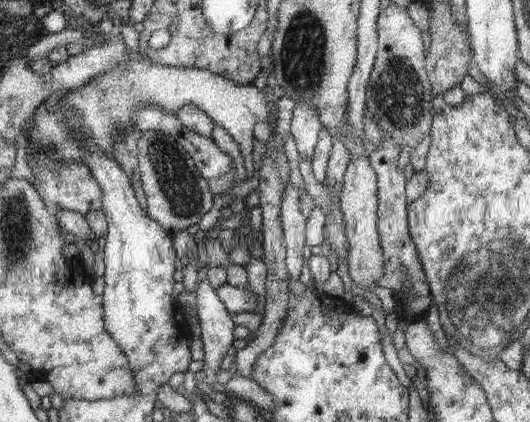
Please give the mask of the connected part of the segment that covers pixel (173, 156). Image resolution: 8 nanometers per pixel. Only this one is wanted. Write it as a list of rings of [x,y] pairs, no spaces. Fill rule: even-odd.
[[[146,131],[142,138],[138,141],[138,160],[137,173],[140,174],[142,181],[142,191],[146,195],[146,203],[148,204],[148,214],[150,219],[157,220],[162,224],[166,231],[181,232],[189,227],[198,224],[200,217],[206,215],[212,205],[214,205],[214,195],[212,190],[208,189],[208,180],[205,179],[200,170],[196,168],[194,160],[181,144],[172,136],[162,131]]]

